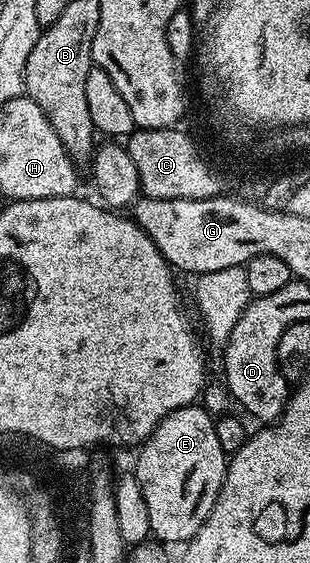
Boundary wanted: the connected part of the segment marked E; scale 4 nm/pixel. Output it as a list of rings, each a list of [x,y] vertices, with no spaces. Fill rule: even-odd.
[[[201,403],[179,407],[136,450],[135,476],[147,502],[150,534],[158,542],[187,543],[211,515],[225,478],[227,454],[215,435],[215,417]]]

